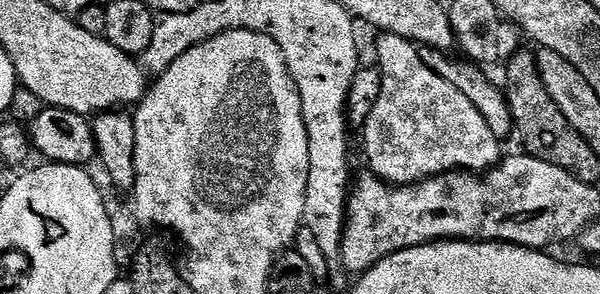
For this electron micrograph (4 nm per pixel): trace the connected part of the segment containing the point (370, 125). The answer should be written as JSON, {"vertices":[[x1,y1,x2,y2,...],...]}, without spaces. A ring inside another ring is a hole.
{"vertices":[[390,32,376,38,381,89,378,90,377,101,365,120,365,156,369,159,368,171,372,175,389,184,417,184,432,176,442,176,444,172,464,170,481,174,502,159,502,141,491,130,491,126,487,126,483,114,475,110,467,94,455,90,451,82,447,82,425,65,418,45]]}

